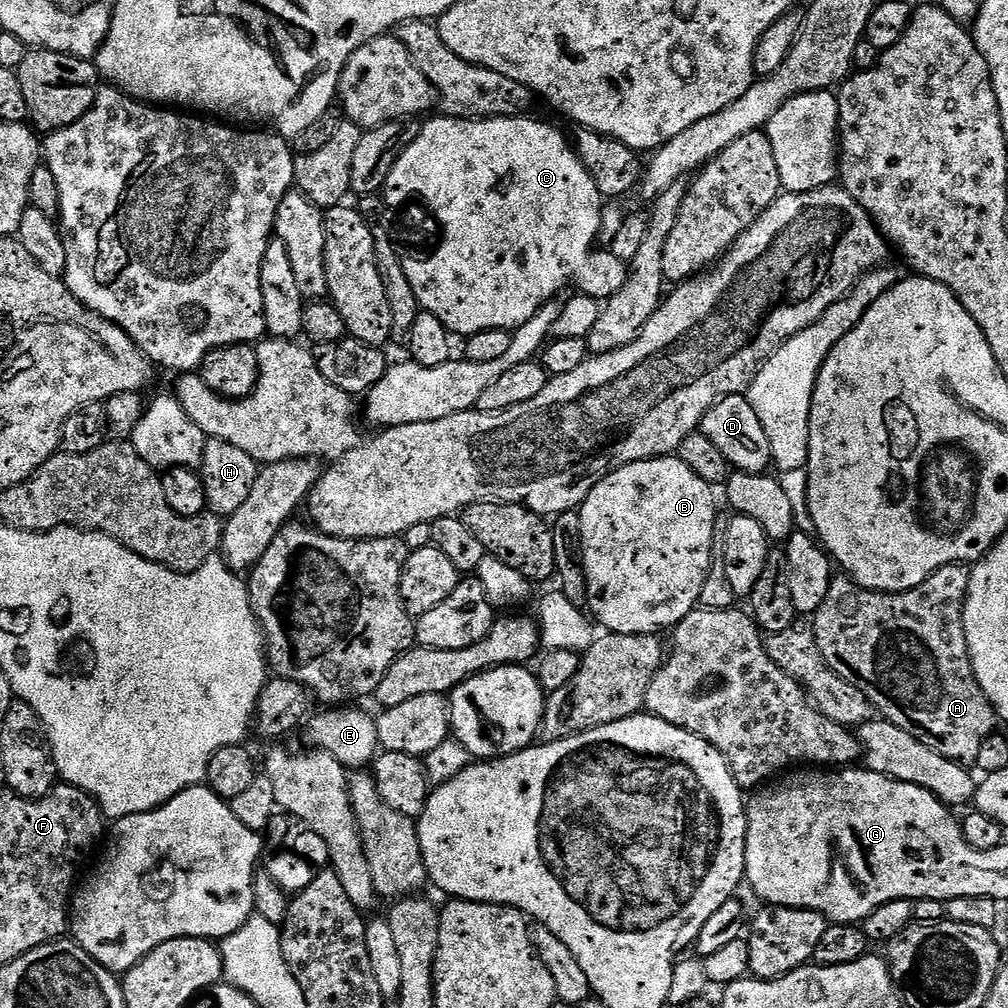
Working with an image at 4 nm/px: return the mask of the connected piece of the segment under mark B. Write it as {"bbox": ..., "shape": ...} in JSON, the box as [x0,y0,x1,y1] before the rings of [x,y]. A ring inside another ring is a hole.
{"bbox":[578,454,718,636],"shape":[[[676,454],[671,456],[655,456],[653,460],[639,460],[633,464],[622,466],[614,470],[598,486],[590,490],[578,511],[582,522],[582,554],[584,555],[584,569],[588,583],[587,611],[594,617],[597,625],[604,624],[607,620],[616,620],[614,631],[618,634],[631,636],[647,636],[659,633],[659,628],[671,630],[679,624],[686,614],[690,614],[699,605],[702,586],[706,582],[706,574],[710,570],[710,546],[714,538],[714,522],[718,518],[716,512],[716,492],[712,485],[707,484]]]}

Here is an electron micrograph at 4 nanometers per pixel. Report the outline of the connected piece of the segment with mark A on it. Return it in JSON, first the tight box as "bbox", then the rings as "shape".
{"bbox":[810,564,998,766],"shape":[[[947,564],[938,570],[934,570],[934,574],[930,574],[930,578],[926,578],[926,582],[922,582],[922,586],[911,588],[905,592],[871,592],[870,589],[861,588],[860,585],[855,584],[847,575],[837,575],[826,594],[826,602],[822,602],[822,606],[814,614],[810,627],[816,634],[818,650],[822,654],[822,658],[830,666],[830,670],[834,670],[834,674],[838,674],[846,682],[858,686],[858,690],[862,690],[862,694],[866,694],[866,698],[872,703],[873,709],[883,719],[889,720],[891,724],[898,726],[902,730],[906,730],[906,734],[918,738],[918,742],[922,742],[922,746],[930,746],[930,750],[942,754],[954,762],[972,766],[975,765],[979,756],[982,742],[986,741],[997,731],[998,717],[994,706],[986,698],[982,686],[978,686],[976,675],[970,662],[968,647],[966,646],[964,603],[968,597],[968,573],[969,569],[965,565]]]}

